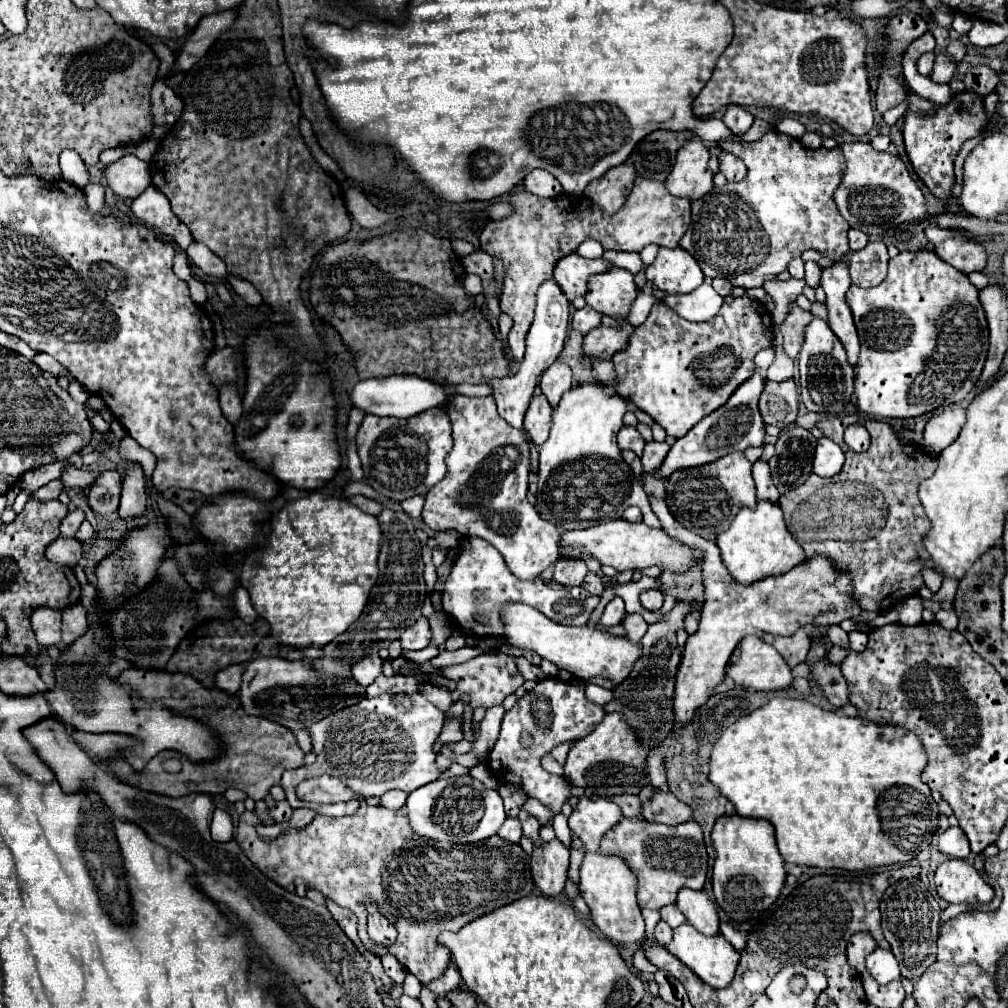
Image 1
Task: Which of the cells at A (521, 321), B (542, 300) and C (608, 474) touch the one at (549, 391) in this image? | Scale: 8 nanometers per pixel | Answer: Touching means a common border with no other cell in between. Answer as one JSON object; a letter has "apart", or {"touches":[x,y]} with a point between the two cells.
{"A":"apart","B":{"touches":[542,373]},"C":{"touches":[561,398]}}

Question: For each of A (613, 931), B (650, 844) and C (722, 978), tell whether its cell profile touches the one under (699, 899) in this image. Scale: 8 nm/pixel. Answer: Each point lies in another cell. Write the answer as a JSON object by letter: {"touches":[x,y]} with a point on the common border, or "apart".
{"A":"apart","B":{"touches":[687,887]},"C":{"touches":[700,931]}}

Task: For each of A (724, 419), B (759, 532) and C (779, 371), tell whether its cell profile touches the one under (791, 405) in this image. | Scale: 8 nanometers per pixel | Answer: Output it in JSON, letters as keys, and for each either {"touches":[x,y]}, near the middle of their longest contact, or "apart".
{"A":{"touches":[758,405]},"B":"apart","C":{"touches":[780,381]}}

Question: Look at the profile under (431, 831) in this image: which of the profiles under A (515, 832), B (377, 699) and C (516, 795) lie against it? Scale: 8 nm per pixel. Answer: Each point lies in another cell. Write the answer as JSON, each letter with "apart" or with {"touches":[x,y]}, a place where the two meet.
{"A":{"touches":[501,826]},"B":{"touches":[424,785]},"C":{"touches":[502,800]}}

